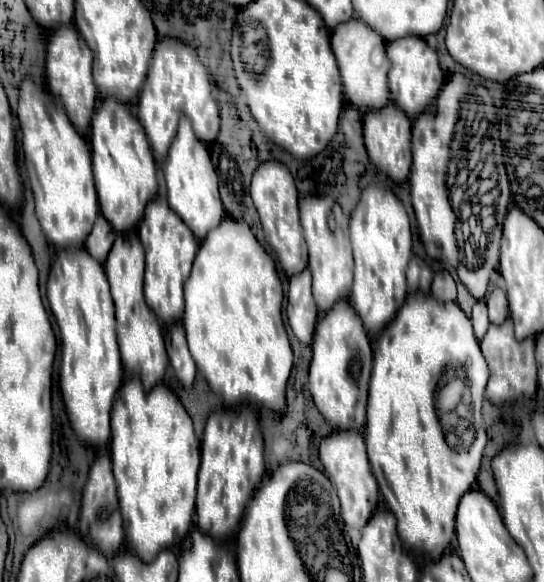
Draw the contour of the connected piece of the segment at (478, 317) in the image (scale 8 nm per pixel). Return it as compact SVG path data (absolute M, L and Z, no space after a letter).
M478 301L478 303L474 305L474 309L472 309L470 319L472 319L472 325L474 325L474 337L480 341L480 339L486 335L488 325L490 325L490 321L488 321L488 311L486 311L486 303Z

